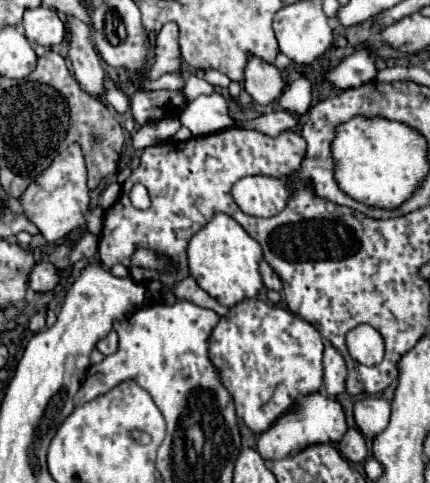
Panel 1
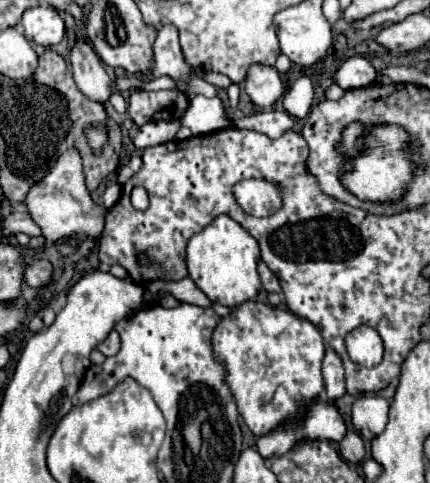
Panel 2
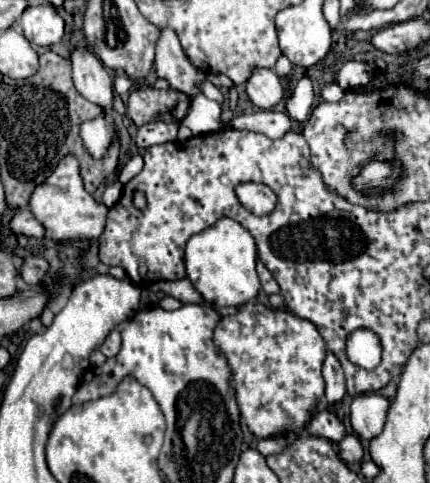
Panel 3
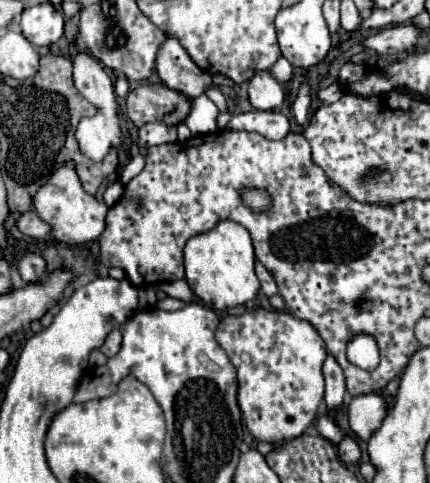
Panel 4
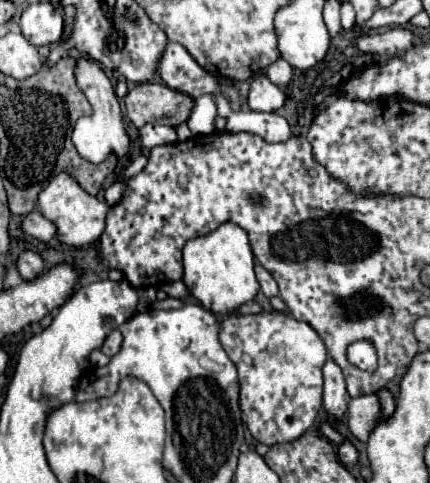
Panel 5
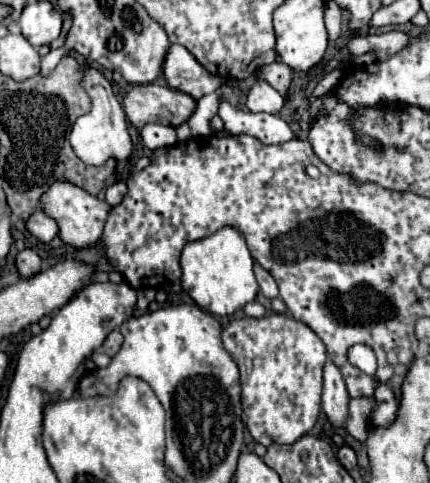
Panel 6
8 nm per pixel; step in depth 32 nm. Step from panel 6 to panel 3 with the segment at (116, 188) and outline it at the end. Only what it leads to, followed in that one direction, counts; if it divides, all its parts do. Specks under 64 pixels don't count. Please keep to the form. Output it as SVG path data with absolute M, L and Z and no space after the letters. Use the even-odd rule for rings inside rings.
M116 182L116 184L112 184L112 186L108 186L108 188L104 190L102 200L104 200L104 204L106 204L108 208L112 208L112 206L118 202L120 194L122 194L122 184L120 184L120 182Z

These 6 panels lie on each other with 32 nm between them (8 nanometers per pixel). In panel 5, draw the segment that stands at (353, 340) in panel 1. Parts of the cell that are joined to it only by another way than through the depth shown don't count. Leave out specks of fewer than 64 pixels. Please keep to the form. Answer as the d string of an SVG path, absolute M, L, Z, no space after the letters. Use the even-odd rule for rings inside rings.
M368 340L352 342L348 346L348 362L362 368L362 370L366 370L366 372L372 372L376 368L376 364L378 364L374 344L368 344Z

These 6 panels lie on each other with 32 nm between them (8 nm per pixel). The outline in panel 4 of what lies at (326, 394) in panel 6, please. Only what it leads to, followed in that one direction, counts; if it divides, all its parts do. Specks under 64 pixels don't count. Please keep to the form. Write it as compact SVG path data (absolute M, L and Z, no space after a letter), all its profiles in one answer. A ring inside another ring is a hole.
M328 354L324 362L324 380L326 380L324 400L328 408L340 408L344 402L344 394L346 394L346 382L344 382L342 368L340 364L336 364L336 358L332 354Z

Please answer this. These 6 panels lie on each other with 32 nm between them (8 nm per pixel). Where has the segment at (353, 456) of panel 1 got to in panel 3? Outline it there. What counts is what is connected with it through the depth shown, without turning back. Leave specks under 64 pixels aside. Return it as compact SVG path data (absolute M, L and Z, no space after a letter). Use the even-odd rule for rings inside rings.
M346 434L344 440L338 444L338 452L344 462L360 462L364 456L360 438L356 434Z

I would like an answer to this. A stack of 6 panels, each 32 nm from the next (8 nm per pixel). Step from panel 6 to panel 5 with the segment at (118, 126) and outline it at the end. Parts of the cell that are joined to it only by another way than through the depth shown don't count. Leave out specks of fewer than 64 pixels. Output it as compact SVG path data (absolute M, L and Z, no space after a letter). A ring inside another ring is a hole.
M82 56L82 58L76 60L76 84L84 92L84 96L88 98L92 108L94 108L92 116L80 118L76 122L76 126L74 126L72 142L74 142L76 150L78 150L78 154L82 158L86 158L88 162L92 162L92 164L104 162L110 152L114 152L116 156L128 154L130 140L128 140L126 128L122 124L122 108L118 104L118 98L114 94L114 86L110 82L110 78L104 74L104 70L94 60Z

